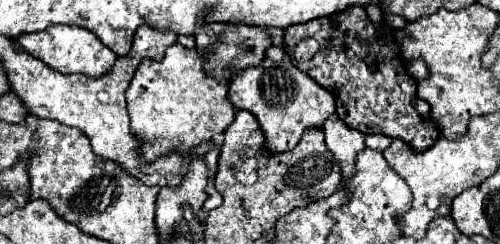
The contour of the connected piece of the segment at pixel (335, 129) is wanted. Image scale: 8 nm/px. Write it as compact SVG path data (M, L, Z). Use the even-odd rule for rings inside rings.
M327 119L327 123L323 123L323 133L325 133L327 147L335 155L335 161L339 161L341 165L343 181L347 181L355 171L357 153L365 149L365 143L363 143L365 135L355 129L349 129L341 119L337 121Z

